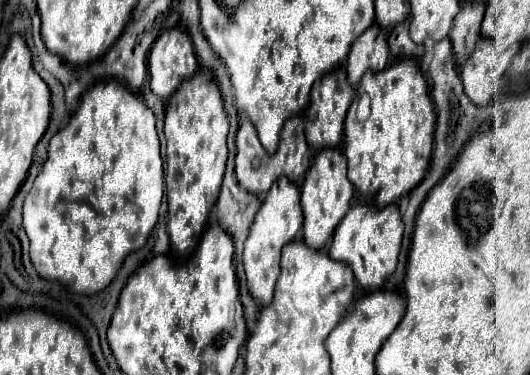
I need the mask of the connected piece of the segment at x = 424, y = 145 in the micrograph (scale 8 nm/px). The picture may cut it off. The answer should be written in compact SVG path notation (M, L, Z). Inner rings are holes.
M413 59L395 61L383 71L367 71L361 79L359 91L365 91L371 97L371 115L367 121L357 119L359 99L355 99L347 111L347 175L363 201L373 201L377 207L385 207L389 203L397 203L425 177L433 151L435 107L429 99L425 73Z

